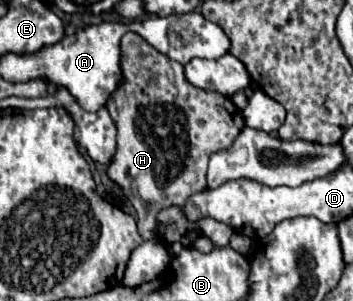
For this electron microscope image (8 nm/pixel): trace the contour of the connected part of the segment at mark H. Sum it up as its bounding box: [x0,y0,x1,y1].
[107,32,245,240]

